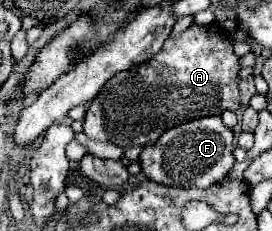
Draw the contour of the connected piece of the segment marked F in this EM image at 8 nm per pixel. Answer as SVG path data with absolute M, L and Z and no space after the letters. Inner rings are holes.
M206 116L180 124L160 136L156 144L150 144L140 154L142 174L164 186L176 188L210 188L220 182L234 164L232 156L232 130L224 126L220 116ZM162 152L162 156L160 156ZM162 164L162 168L160 168Z

